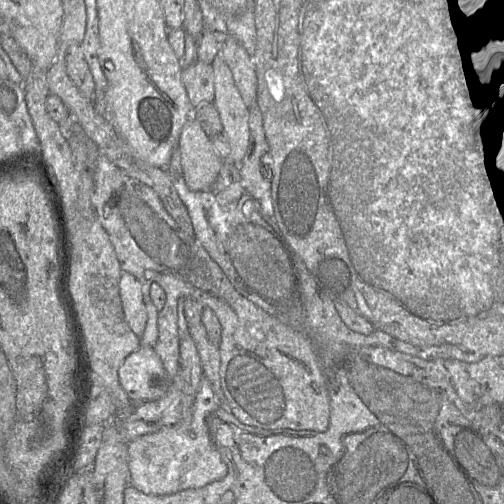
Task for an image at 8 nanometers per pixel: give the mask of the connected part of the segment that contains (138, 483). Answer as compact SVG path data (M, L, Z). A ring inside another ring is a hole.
M203 376L189 423L165 426L128 442L128 485L144 494L163 496L200 488L224 478L227 467L208 427L209 416L218 408L212 386Z

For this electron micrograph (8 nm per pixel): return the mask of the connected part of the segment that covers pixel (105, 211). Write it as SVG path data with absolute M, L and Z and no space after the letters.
M99 150L94 167L94 182L95 190L91 203L98 220L109 235L122 272L132 274L139 281L144 304L153 304L150 299L152 283L157 283L165 293L165 305L158 312L158 338L154 349L170 380L175 379L180 370L177 304L179 300L194 299L203 308L211 309L220 324L220 384L229 412L241 424L266 430L327 430L330 421L330 397L317 355L318 344L380 346L414 356L419 356L418 353L427 348L402 341L378 329L371 334L352 331L340 318L334 301L320 290L304 262L295 255L293 262L297 287L294 299L302 306L305 329L302 332L294 330L239 294L196 238L194 242L188 242L188 237L181 232L174 219L168 214L156 192L145 183L128 176Z

